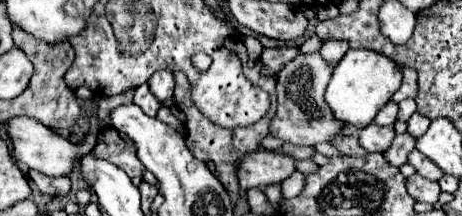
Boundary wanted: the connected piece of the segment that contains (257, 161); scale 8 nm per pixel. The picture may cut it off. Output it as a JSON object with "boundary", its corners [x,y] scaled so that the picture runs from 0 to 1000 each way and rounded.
{"boundary":[[[556,699],[552,718],[535,718],[535,736],[526,745],[526,764],[517,764],[517,856],[522,875],[574,875],[578,856],[595,856],[595,847],[613,847],[630,801],[639,792],[639,736],[630,718],[608,718],[608,708],[591,708],[591,699]]]}

